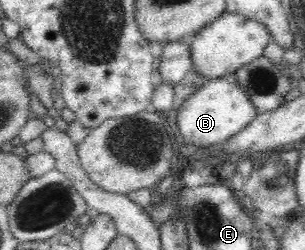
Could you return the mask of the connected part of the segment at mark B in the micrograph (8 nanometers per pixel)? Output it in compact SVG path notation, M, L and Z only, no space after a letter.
M234 76L206 80L200 89L188 95L177 109L176 123L186 144L198 149L216 148L224 141L232 138L238 131L244 130L252 117L256 117L256 108L248 100L246 92L236 84Z

